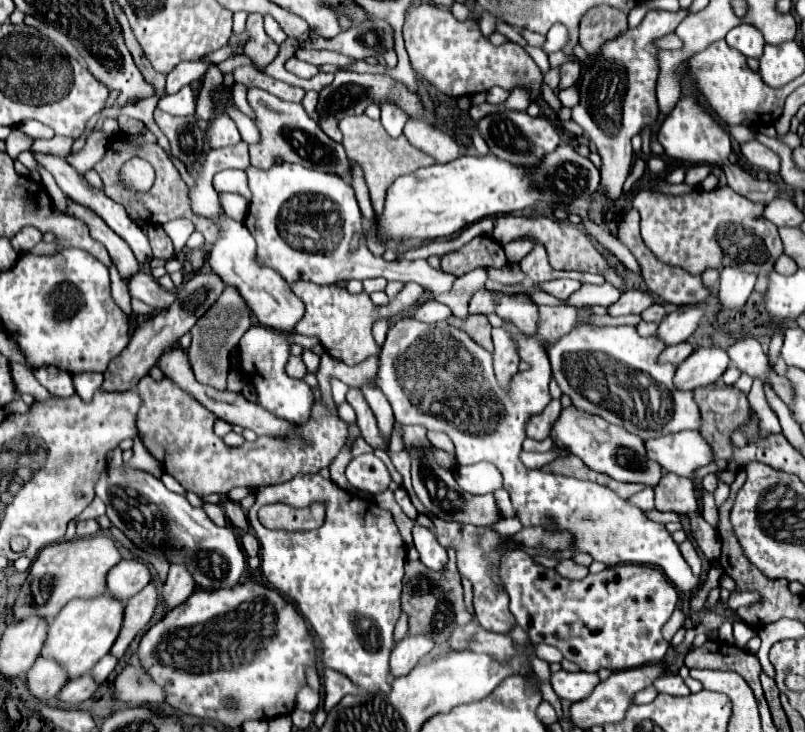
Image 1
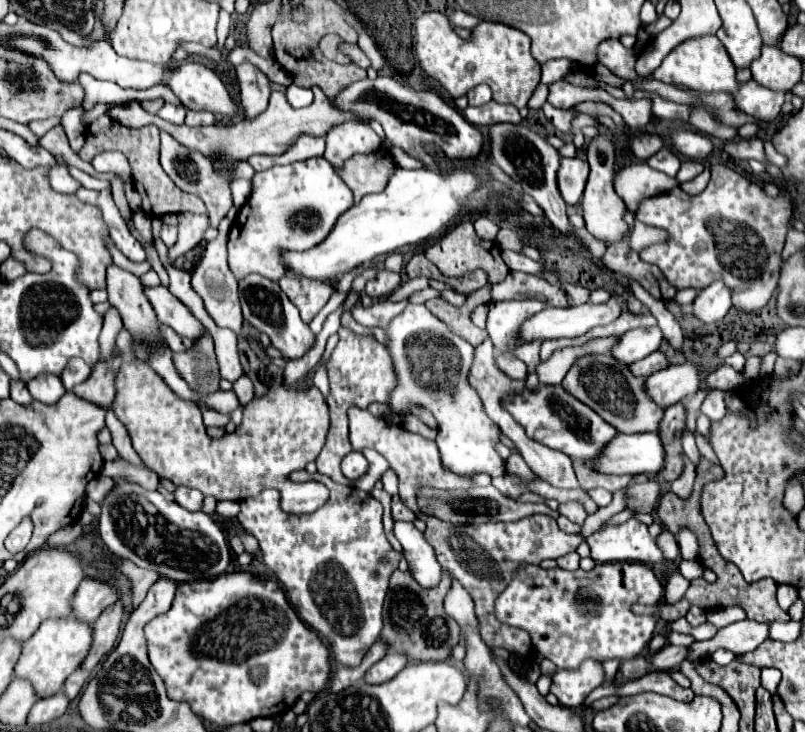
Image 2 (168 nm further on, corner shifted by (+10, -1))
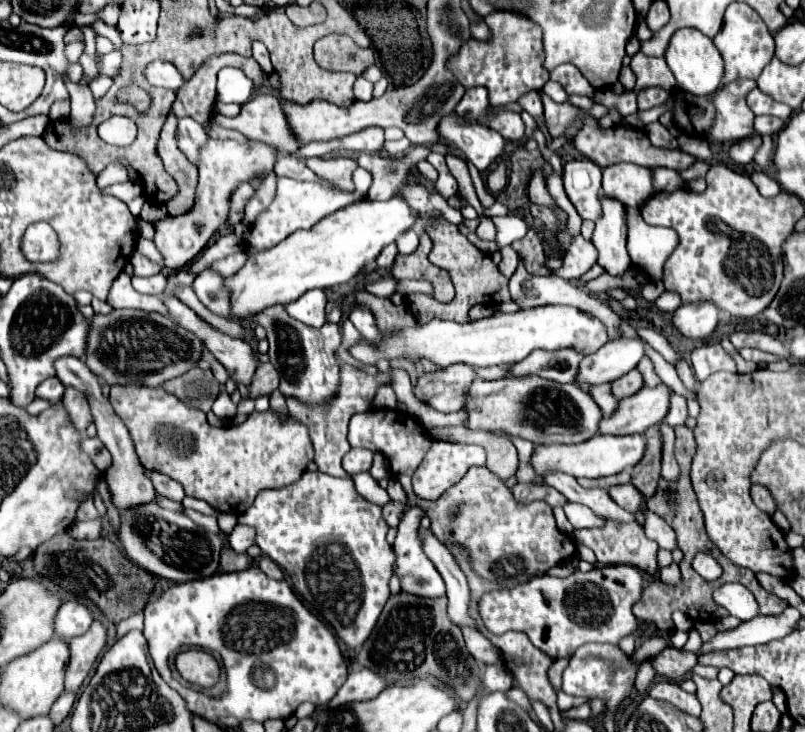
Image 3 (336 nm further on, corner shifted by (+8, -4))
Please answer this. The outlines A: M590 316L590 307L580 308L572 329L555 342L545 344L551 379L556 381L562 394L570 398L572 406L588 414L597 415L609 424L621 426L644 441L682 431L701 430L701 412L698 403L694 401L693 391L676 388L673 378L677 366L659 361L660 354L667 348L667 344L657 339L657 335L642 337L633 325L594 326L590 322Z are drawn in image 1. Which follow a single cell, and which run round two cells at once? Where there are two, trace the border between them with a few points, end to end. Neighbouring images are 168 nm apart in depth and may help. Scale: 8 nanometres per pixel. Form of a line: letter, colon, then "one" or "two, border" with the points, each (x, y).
A: one

